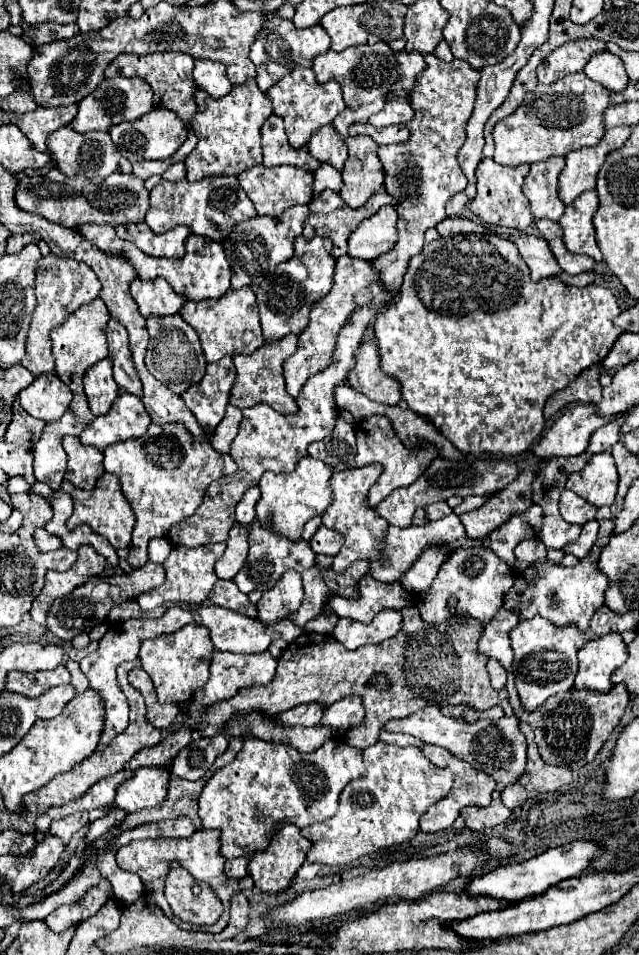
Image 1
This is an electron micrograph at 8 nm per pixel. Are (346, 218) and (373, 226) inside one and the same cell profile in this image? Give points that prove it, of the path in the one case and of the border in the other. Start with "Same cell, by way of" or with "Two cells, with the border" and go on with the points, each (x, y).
Two cells, with the border (347, 254), (349, 236), (358, 228), (358, 225), (364, 219), (368, 219), (368, 217), (377, 213), (383, 206), (395, 206)

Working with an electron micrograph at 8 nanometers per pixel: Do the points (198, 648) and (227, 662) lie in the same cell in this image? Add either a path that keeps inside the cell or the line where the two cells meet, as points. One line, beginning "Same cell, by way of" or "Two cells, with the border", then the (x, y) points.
Two cells, with the border (190, 702), (194, 693), (201, 686), (204, 686), (205, 682), (208, 682), (209, 660), (212, 660), (212, 653), (215, 649)

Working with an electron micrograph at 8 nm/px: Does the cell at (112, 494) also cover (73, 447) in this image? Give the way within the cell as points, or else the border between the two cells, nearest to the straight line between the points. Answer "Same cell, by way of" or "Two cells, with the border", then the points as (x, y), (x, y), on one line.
Two cells, with the border (64, 480), (70, 481), (70, 483), (73, 483), (80, 489), (92, 490), (95, 489), (96, 481), (98, 481), (100, 475), (103, 475), (105, 472)

